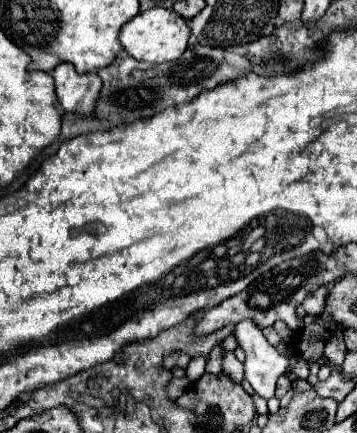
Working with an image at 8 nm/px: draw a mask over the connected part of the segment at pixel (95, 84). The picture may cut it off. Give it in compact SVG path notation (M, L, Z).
M59 64L53 72L57 100L63 112L73 112L77 116L93 116L97 96L101 92L101 78L97 74L77 74L71 64Z

